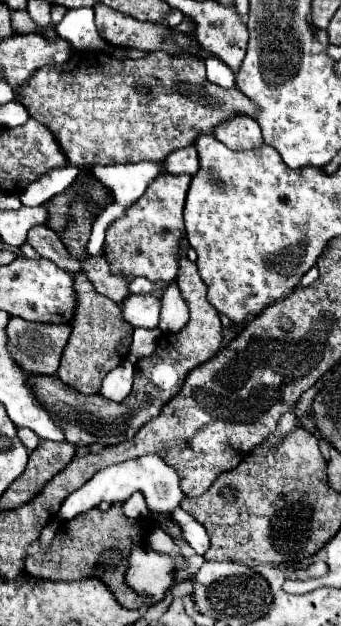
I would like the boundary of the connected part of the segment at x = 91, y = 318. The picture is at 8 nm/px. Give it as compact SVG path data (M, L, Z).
M84 271L72 273L72 277L76 291L76 309L70 321L72 335L62 353L58 377L82 393L98 393L102 379L108 375L108 371L118 367L124 361L122 357L128 355L134 327L124 321L120 305L94 291L94 285Z

